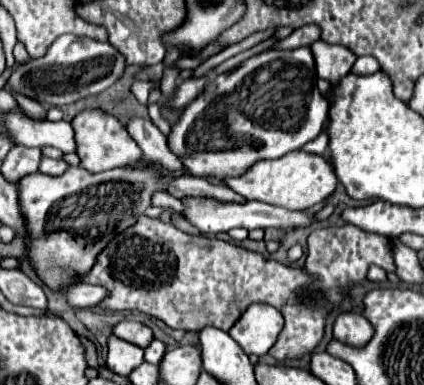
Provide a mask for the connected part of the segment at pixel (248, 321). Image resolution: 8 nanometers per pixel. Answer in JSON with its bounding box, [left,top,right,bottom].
[229,305,283,355]

